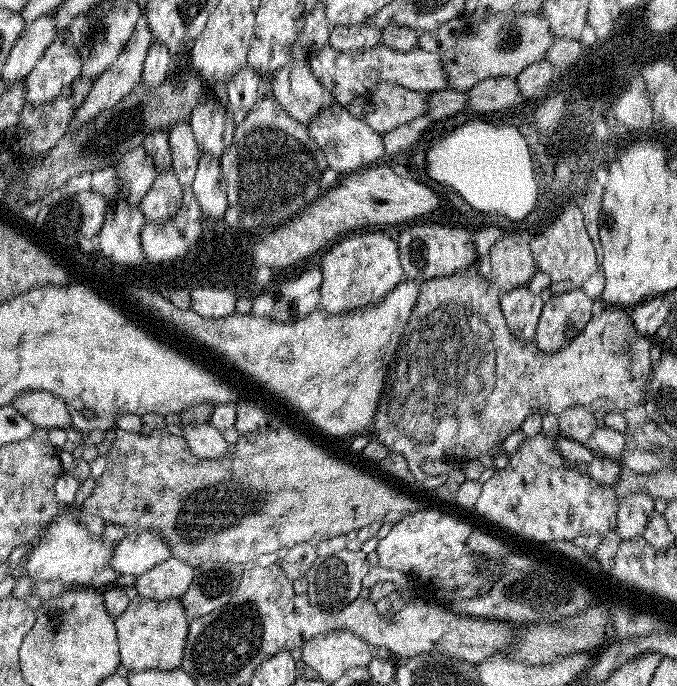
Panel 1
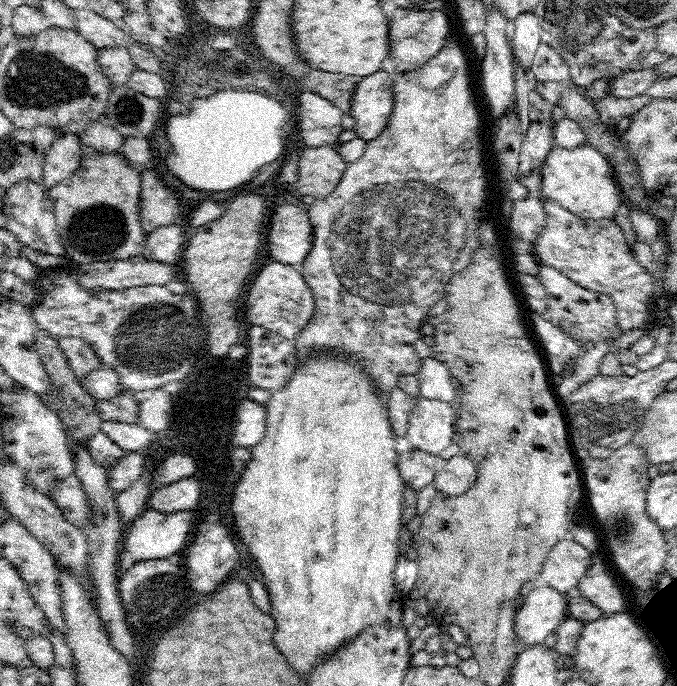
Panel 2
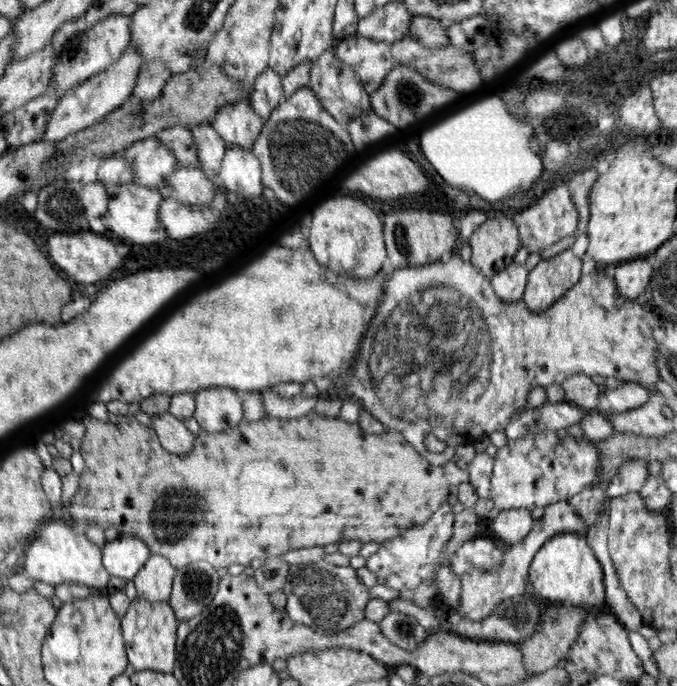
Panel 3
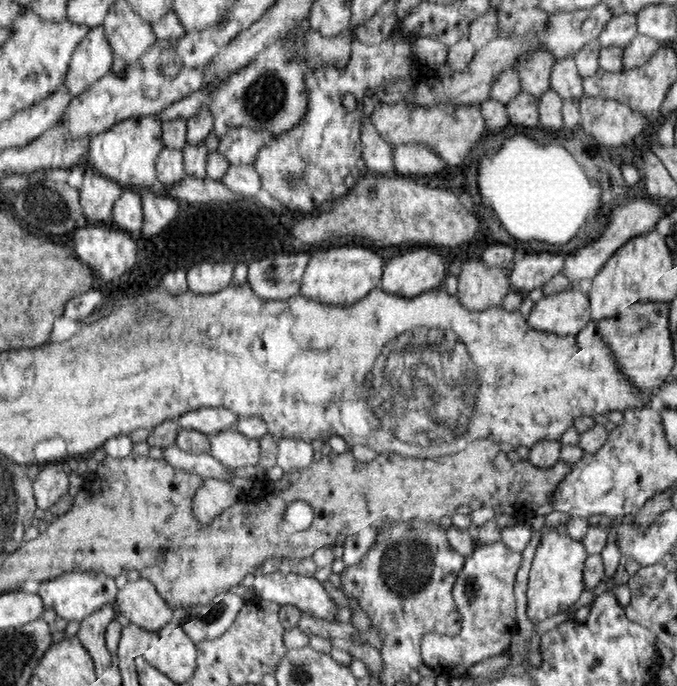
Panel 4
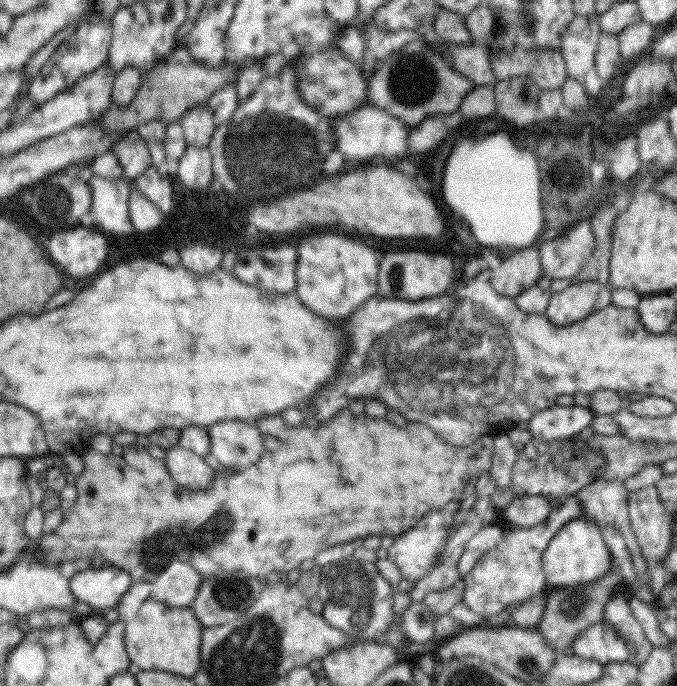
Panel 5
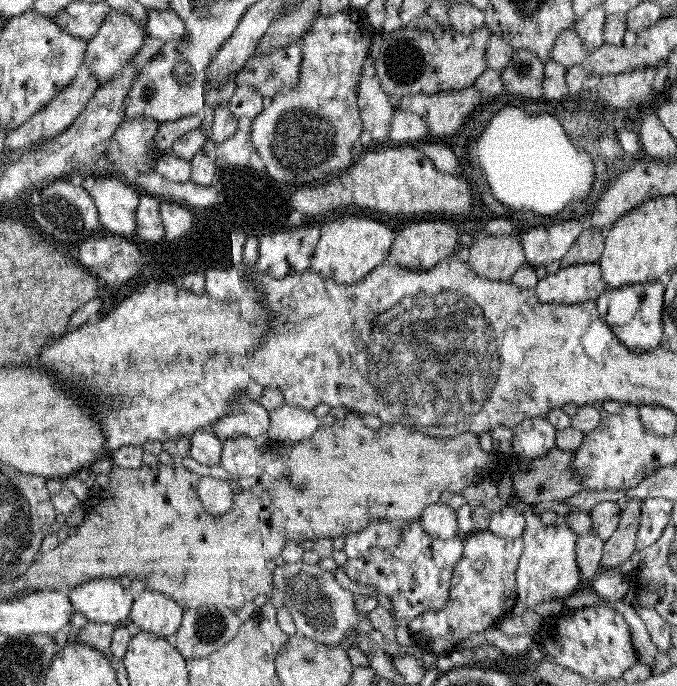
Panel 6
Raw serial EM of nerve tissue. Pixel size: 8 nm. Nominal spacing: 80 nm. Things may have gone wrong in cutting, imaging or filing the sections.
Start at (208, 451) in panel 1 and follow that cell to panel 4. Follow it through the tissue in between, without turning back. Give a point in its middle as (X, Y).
(216, 496)

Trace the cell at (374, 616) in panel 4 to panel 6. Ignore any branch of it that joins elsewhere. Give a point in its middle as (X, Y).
(417, 577)

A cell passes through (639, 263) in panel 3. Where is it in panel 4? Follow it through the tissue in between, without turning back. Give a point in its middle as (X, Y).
(639, 335)

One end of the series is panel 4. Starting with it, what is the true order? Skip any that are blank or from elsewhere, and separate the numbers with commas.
4, 6, 2, 5, 3, 1

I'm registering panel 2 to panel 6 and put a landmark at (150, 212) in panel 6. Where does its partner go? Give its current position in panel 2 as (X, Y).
(167, 500)

